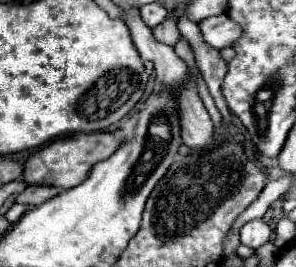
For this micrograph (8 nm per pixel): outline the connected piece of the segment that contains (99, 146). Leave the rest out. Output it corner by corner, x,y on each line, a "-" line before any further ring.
95,132
95,134
73,134
67,138
53,140
51,144
37,150
29,160
25,162
23,178
27,184
45,184
45,186
57,186
57,188
73,188
81,184
87,178
87,172
99,162
107,160
121,144
123,140
117,138
111,132

